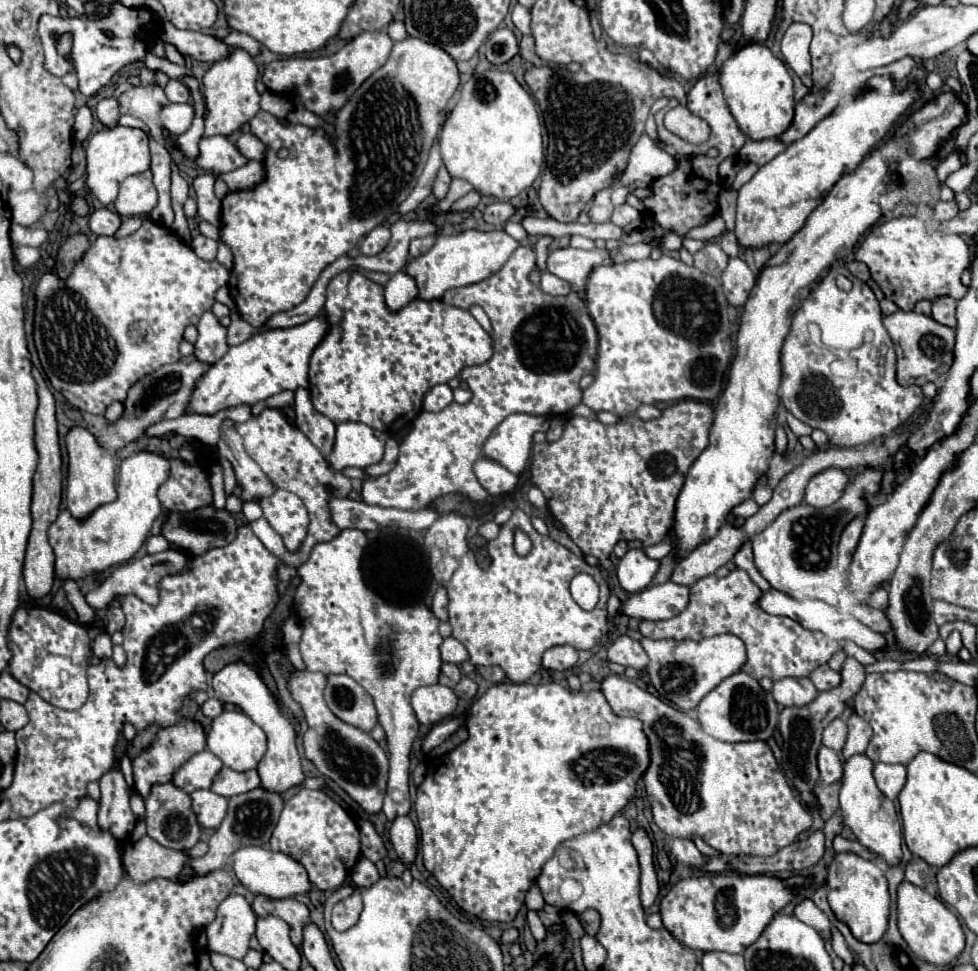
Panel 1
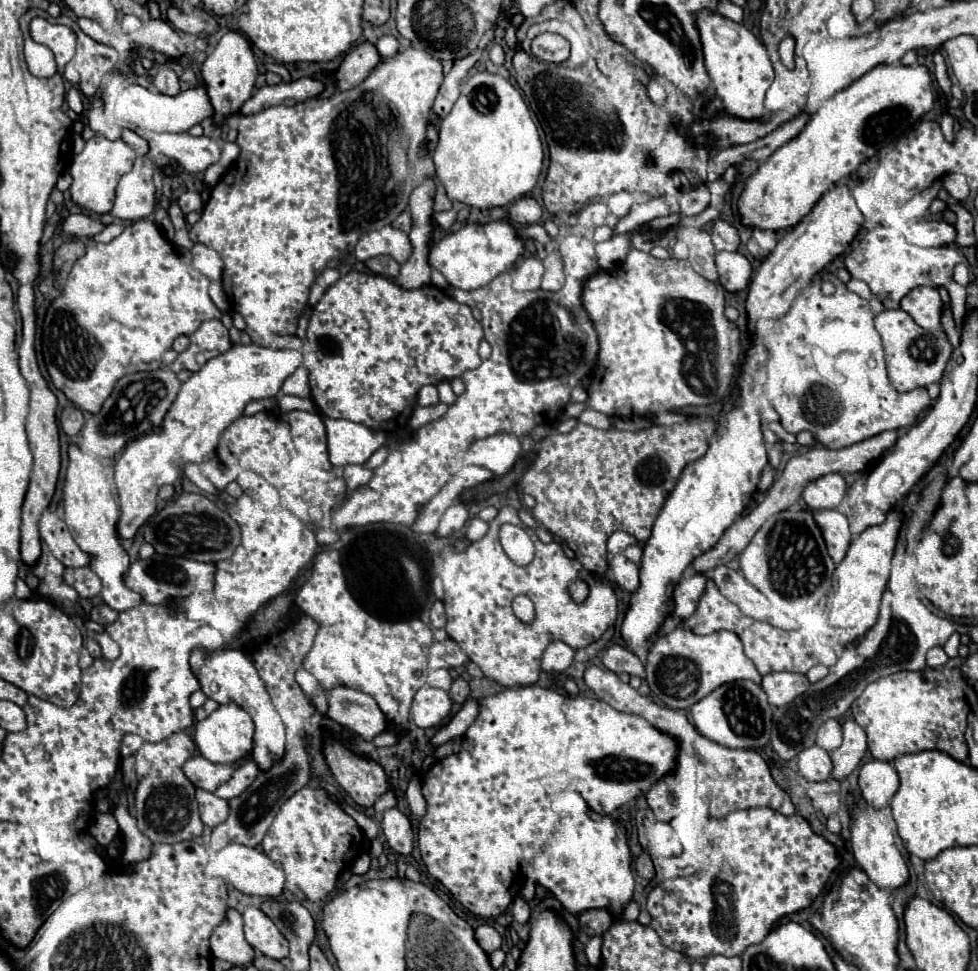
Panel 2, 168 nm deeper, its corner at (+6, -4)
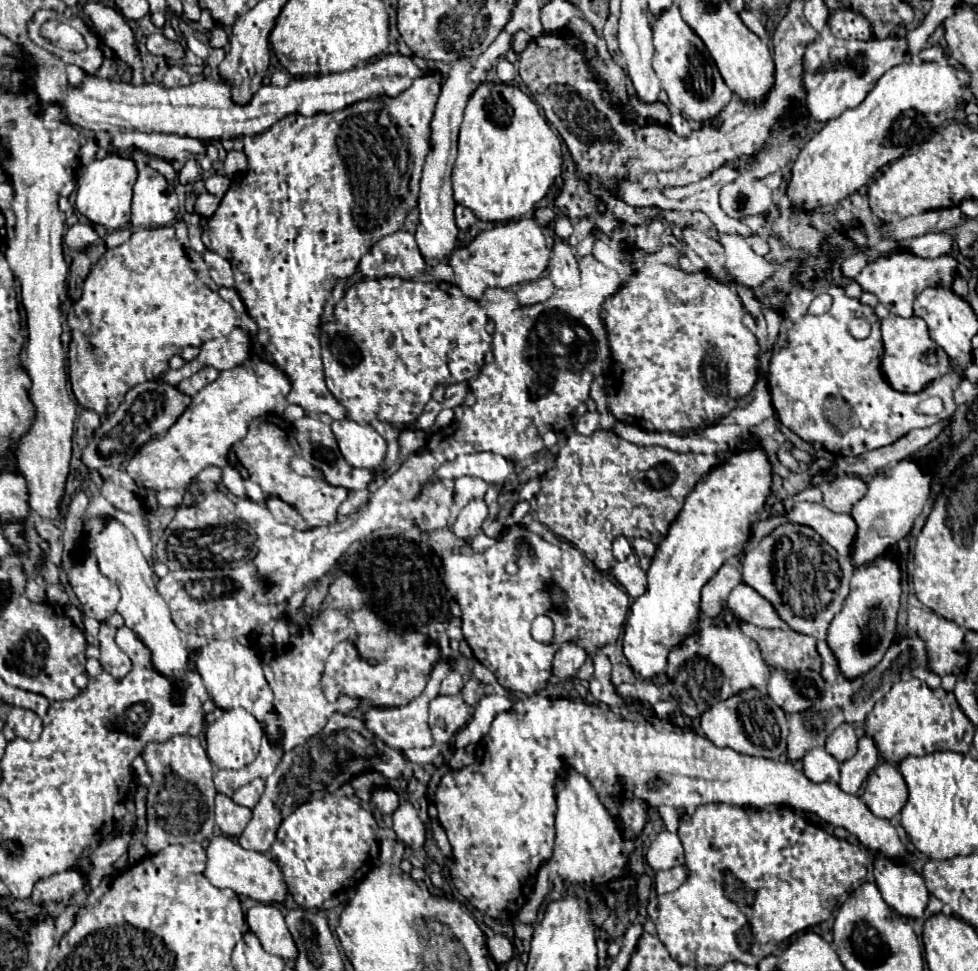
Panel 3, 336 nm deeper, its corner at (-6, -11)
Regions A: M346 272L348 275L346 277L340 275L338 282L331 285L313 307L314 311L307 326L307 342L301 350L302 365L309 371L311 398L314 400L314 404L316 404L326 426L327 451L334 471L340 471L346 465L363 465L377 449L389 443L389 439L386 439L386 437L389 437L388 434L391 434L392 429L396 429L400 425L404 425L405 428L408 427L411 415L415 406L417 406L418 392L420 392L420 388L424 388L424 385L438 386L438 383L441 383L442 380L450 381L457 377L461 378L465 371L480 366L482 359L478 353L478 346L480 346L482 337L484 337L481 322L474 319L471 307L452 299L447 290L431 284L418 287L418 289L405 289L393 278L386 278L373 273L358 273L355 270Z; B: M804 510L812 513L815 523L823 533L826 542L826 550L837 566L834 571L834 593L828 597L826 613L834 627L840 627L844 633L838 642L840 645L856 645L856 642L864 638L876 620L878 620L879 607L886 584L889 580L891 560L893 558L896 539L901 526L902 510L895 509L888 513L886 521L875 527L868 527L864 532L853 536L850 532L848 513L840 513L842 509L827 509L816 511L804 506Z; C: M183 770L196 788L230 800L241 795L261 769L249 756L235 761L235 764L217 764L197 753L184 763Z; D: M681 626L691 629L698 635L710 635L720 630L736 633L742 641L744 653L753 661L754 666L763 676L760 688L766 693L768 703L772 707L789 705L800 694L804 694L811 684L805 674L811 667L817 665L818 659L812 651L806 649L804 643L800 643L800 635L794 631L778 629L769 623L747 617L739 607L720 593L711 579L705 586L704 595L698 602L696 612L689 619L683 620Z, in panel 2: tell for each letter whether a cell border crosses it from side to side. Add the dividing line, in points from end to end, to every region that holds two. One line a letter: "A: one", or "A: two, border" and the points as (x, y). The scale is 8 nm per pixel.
A: two, border (321, 414), (332, 418), (347, 418), (388, 433)
B: two, border (853, 536), (846, 551), (838, 565)
C: two, border (249, 760), (246, 760), (228, 780), (212, 791)
D: two, border (804, 674), (794, 671), (775, 671), (768, 672), (763, 676)

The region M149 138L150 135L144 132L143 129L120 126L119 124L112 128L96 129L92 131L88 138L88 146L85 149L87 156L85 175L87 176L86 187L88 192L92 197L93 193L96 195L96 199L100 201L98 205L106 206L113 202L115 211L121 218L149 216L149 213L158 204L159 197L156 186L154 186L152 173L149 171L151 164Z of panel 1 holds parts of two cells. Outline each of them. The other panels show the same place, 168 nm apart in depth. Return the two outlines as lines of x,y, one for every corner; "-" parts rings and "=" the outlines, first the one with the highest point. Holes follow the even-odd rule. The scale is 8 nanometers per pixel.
120,126
96,129
89,136
88,146
85,149
87,168
85,169
86,187
93,197
100,201
98,205
109,205
116,200
120,183
130,177
150,169
150,135
140,128
=
146,170
124,179
113,203
121,218
145,217
156,207
158,198
152,173

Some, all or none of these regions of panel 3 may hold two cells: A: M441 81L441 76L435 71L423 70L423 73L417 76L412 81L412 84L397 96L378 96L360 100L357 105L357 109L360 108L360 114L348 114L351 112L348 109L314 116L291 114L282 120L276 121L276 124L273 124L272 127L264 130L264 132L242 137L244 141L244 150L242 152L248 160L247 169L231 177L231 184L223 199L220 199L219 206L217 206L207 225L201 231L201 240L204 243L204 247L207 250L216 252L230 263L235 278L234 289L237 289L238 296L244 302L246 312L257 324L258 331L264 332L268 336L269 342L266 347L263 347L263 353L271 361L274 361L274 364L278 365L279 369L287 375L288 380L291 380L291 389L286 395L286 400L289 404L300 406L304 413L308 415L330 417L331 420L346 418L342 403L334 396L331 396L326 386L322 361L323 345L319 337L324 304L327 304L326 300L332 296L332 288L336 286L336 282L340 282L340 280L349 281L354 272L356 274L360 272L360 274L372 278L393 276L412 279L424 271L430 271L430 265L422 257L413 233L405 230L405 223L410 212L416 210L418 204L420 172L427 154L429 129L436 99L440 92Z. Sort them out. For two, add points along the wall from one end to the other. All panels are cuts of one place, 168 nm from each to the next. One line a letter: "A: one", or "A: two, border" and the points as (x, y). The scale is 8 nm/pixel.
A: two, border (404, 229), (400, 228), (384, 235), (361, 258), (358, 264), (359, 271)

